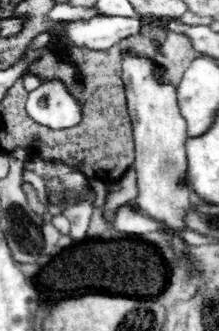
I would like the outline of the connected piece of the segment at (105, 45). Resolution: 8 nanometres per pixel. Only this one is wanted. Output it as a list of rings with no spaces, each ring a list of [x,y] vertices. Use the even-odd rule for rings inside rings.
[[[96,16],[92,20],[64,22],[64,36],[76,46],[92,50],[108,50],[126,36],[138,34],[140,24],[146,18],[120,18],[120,16]]]

